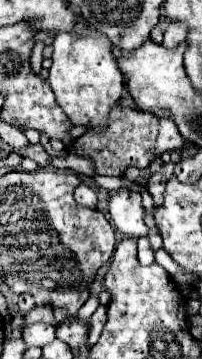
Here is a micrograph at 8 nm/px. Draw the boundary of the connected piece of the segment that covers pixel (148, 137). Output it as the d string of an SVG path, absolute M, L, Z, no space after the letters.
M116 106L110 112L108 128L104 132L98 132L100 136L94 136L94 138L86 138L86 140L78 140L76 138L76 142L72 144L70 152L76 154L76 156L90 158L94 162L94 170L98 174L120 177L128 166L136 166L140 170L148 168L148 164L152 162L152 158L156 154L154 146L156 146L156 138L158 138L158 128L160 128L160 124L158 124L156 116L152 116L148 112Z

